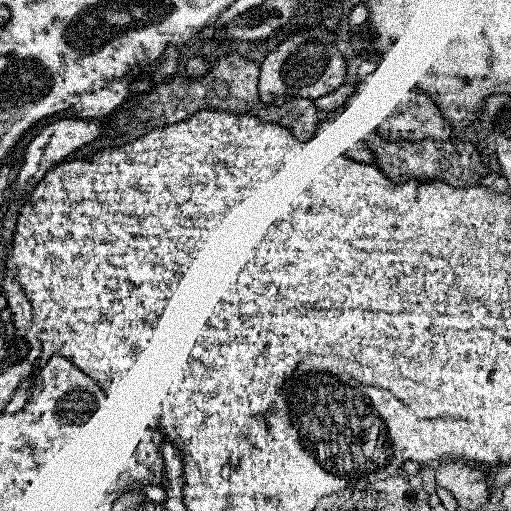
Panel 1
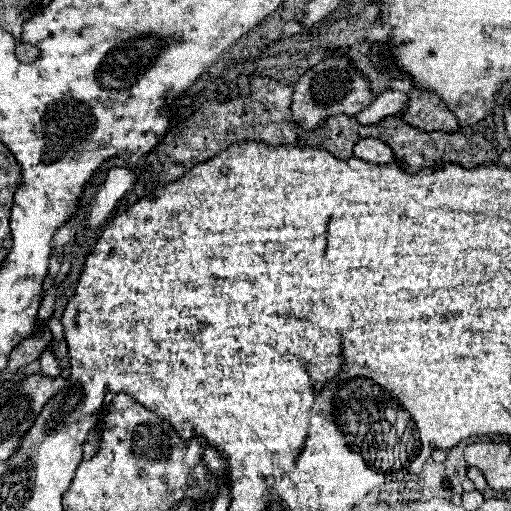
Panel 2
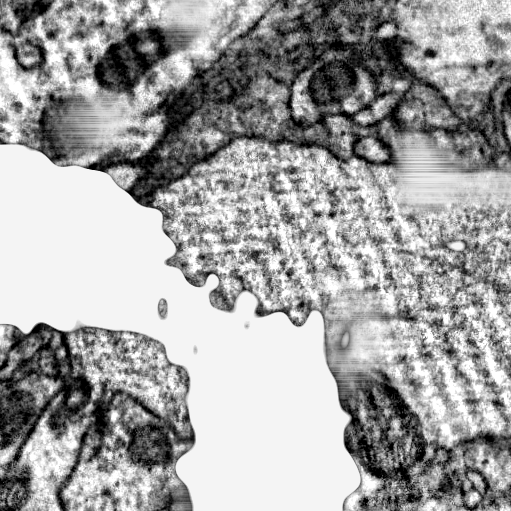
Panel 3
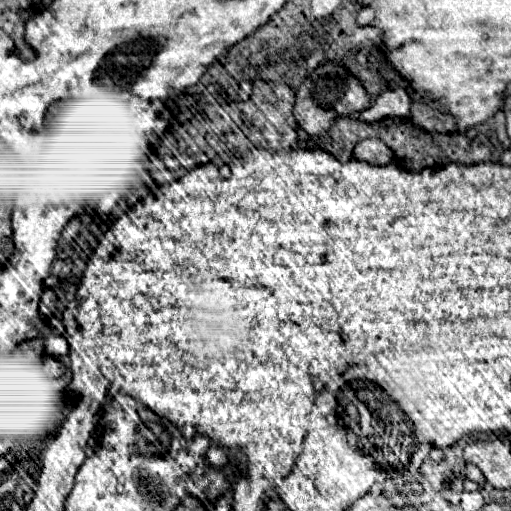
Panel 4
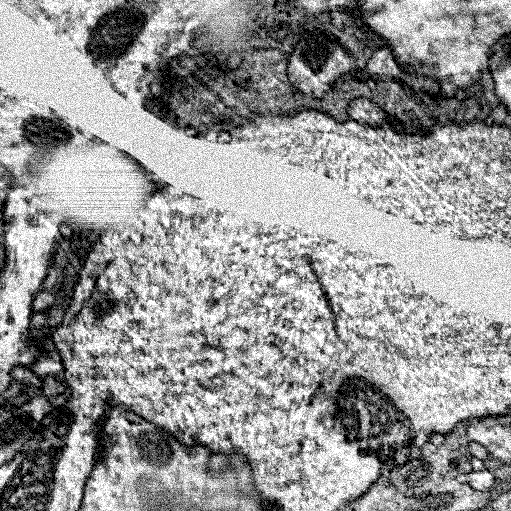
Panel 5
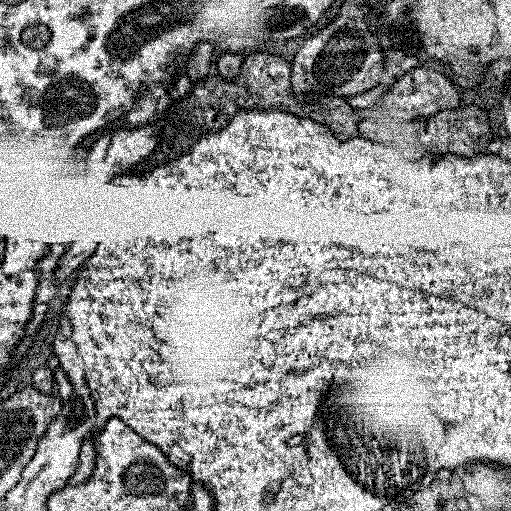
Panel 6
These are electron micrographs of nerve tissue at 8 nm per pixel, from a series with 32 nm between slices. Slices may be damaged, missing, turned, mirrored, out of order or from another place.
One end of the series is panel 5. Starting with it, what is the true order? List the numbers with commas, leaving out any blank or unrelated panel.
5, 4, 2, 3, 1, 6

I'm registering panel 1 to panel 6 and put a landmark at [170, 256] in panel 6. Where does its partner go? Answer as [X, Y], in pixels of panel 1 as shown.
[118, 191]

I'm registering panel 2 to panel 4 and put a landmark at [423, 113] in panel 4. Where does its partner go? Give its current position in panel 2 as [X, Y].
[423, 113]

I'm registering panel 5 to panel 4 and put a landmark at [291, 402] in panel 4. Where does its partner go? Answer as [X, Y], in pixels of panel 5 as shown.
[287, 406]

